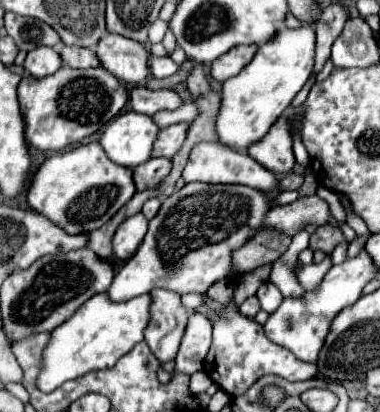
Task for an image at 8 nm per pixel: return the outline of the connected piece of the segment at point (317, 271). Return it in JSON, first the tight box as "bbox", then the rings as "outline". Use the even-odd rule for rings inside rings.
{"bbox":[297,257,331,291],"outline":[[[327,257],[319,265],[305,265],[305,267],[301,267],[297,279],[299,279],[299,283],[303,285],[305,291],[315,291],[321,285],[321,281],[323,281],[323,277],[325,277],[325,273],[329,269],[331,269],[331,257]]]}

